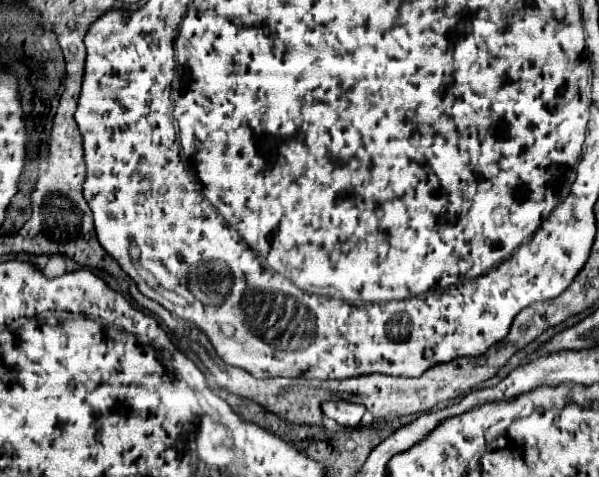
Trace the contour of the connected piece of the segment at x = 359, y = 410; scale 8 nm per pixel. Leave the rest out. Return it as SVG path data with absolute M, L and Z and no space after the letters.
M325 401L321 407L323 415L337 421L341 427L359 427L361 417L365 415L365 407L349 401Z

